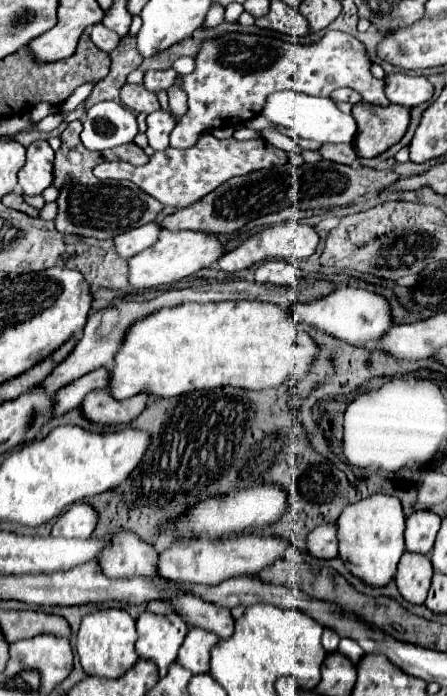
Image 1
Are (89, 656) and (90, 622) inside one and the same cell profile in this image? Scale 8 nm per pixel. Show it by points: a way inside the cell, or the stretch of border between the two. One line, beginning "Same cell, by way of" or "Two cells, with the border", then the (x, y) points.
Same cell, by way of (90, 646)

